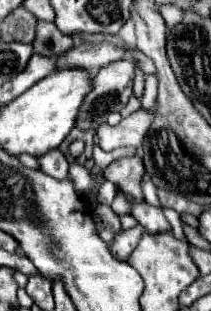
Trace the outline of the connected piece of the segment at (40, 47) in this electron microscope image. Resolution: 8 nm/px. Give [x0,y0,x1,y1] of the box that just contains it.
[34,22,72,58]

